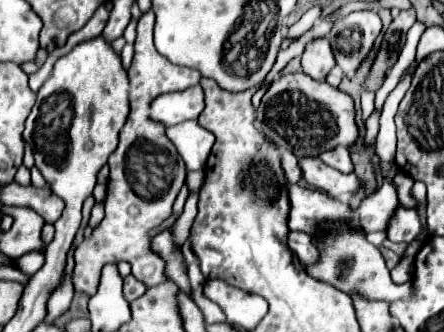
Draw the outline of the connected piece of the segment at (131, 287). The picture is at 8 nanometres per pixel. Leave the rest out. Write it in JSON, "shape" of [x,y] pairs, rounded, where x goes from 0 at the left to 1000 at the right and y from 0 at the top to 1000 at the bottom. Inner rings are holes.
{"shape":[[[286,831],[277,849],[277,886],[286,910],[300,910],[304,898],[313,898],[327,880],[327,861],[304,831]]]}

